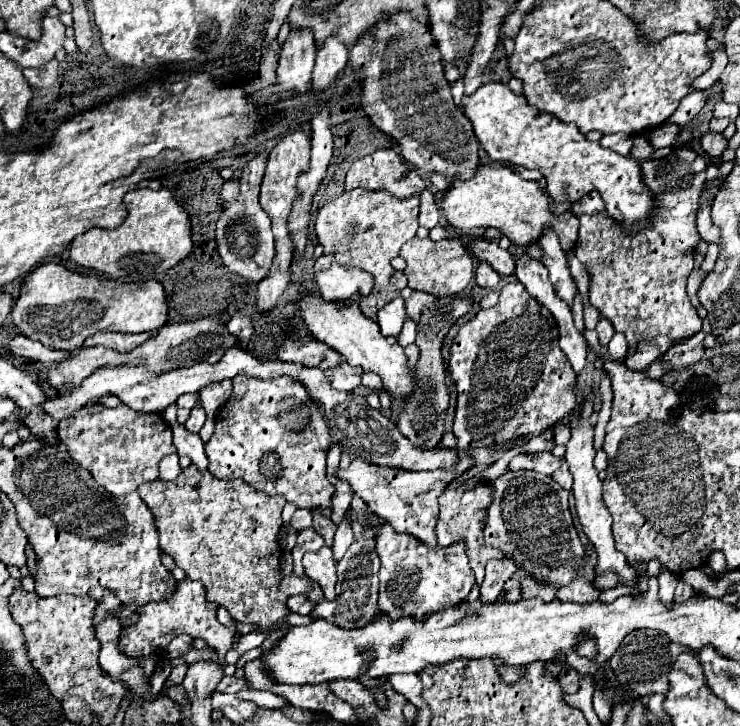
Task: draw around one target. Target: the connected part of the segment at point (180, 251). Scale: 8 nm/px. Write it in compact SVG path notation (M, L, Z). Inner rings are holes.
M138 188L124 196L128 208L128 220L116 230L92 228L82 236L76 236L70 244L70 260L102 272L112 280L120 282L144 282L154 278L154 274L164 274L166 270L180 264L194 248L192 224L184 206L170 194L170 190L150 190Z

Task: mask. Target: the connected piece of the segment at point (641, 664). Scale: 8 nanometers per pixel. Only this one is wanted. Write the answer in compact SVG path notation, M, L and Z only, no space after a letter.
M636 630L636 632L632 632L632 634L628 634L628 636L624 638L622 646L616 650L616 654L608 660L606 666L616 672L620 684L624 684L624 686L628 686L632 692L638 692L638 694L642 694L644 698L648 698L648 696L652 696L652 694L666 694L666 692L668 692L668 672L670 672L670 668L672 668L672 664L674 664L674 656L678 656L680 652L692 652L692 654L696 654L696 652L690 650L690 648L684 648L684 646L680 646L680 644L674 644L674 642L672 642L668 636L664 636L662 632L656 632L656 630Z

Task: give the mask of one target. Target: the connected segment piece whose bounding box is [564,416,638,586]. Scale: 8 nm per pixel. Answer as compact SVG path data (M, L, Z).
M576 416L576 420L572 420L570 424L570 442L566 444L566 462L568 462L568 468L574 476L574 498L576 498L576 512L578 512L578 518L582 522L582 528L588 536L588 540L594 544L596 552L598 552L598 564L596 564L596 572L604 572L604 570L614 570L622 580L624 584L630 584L634 586L636 584L636 572L634 568L628 566L626 558L622 552L618 552L614 548L614 536L612 536L612 516L606 512L604 508L604 502L602 502L602 480L598 478L598 470L594 468L594 456L596 456L596 448L594 448L594 426L590 420L586 422L580 422L580 416Z

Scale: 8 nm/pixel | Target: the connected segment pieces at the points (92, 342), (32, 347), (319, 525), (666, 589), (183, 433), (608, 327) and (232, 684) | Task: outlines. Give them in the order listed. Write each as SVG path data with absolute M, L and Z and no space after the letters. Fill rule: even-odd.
M100 332L90 336L88 340L84 340L82 346L108 346L114 348L118 352L130 352L136 346L144 344L146 340L150 340L154 334L152 332L144 332L144 334L122 334L122 332Z
M16 336L10 344L10 352L14 356L26 356L26 358L32 358L32 360L44 362L44 364L58 364L60 360L64 360L68 356L68 352L50 350L50 348L42 346L40 342L34 342L26 336Z
M317 509L312 510L313 528L324 538L324 542L330 548L333 545L334 535L337 529L330 518L326 518Z
M662 572L658 576L658 582L660 582L660 598L664 602L670 602L674 598L674 588L678 584L678 578L674 574L668 574L668 572Z
M176 424L172 426L174 432L174 444L178 448L180 456L188 456L192 460L194 466L198 466L200 472L208 470L208 458L204 452L204 442L198 434L192 434L184 428L184 424Z
M600 318L596 326L596 332L598 332L600 344L602 344L602 346L608 346L608 342L612 340L616 330L612 328L612 324L610 324L609 320L606 318Z
M232 676L232 678L222 678L222 682L218 684L218 692L240 692L242 688L248 688L248 682L246 682L246 678L236 678L236 676Z

